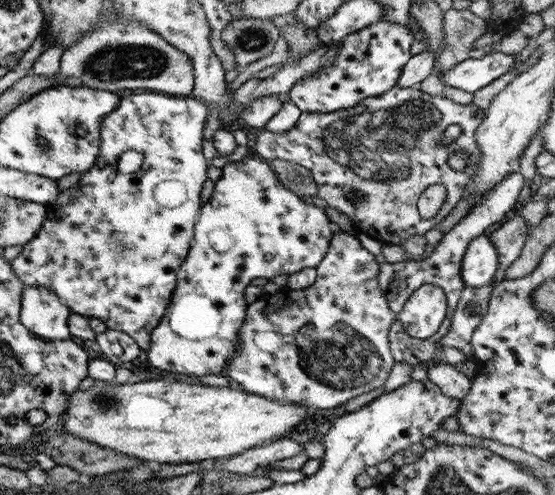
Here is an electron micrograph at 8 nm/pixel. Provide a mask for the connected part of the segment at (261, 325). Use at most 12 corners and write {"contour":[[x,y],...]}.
{"contour":[[355,232],[304,303],[247,305],[224,376],[314,410],[383,385],[395,313]]}

